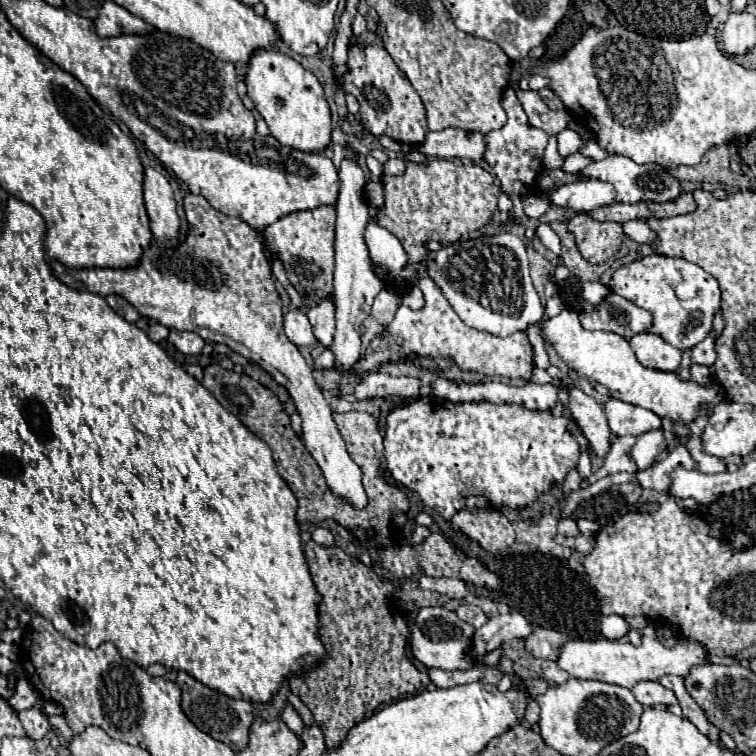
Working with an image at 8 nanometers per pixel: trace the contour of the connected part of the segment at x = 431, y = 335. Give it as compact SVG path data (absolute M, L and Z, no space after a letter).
M423 278L417 284L425 294L425 306L421 310L411 310L407 306L399 306L395 320L385 328L383 334L375 336L363 358L359 358L351 370L341 370L343 376L355 372L369 372L379 364L401 362L401 358L411 356L429 356L429 358L451 358L463 372L477 372L485 376L507 376L511 380L521 378L529 380L533 374L533 348L525 332L515 332L507 338L497 338L489 332L479 332L463 324L463 320L455 314L451 304L431 278Z

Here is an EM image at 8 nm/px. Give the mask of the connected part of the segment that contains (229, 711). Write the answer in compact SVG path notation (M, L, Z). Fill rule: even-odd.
M177 672L175 682L181 688L181 708L183 708L185 716L201 732L227 744L235 754L239 754L247 746L247 740L249 740L249 728L253 724L253 704L245 702L245 700L231 700L225 694L219 694L217 690L211 690L205 684L197 682L187 672Z

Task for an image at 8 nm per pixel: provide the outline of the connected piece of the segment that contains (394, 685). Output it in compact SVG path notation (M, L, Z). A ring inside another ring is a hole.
M309 540L305 544L305 558L313 582L317 582L317 590L323 596L319 604L319 622L327 656L301 680L289 678L289 686L311 710L325 736L327 748L333 750L355 724L365 720L377 708L413 696L425 690L431 681L405 654L410 618L393 613L389 608L389 600L399 592L399 582L364 574L359 568L361 562L355 562L355 558L337 546L327 548ZM364 580L365 584L371 584L367 589L364 589Z

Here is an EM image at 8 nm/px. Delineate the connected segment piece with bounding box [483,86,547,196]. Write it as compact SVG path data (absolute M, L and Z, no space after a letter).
M509 86L503 94L503 108L507 112L507 124L499 130L485 134L485 154L483 160L493 168L499 178L501 190L509 196L525 196L535 190L535 180L543 170L543 152L547 146L547 132L533 128L527 120L527 114L521 102L515 96L515 90Z

